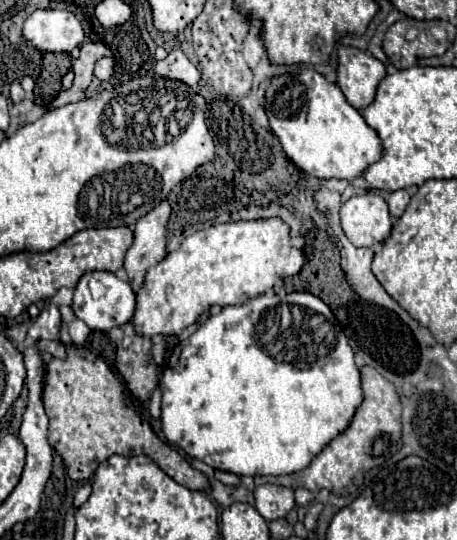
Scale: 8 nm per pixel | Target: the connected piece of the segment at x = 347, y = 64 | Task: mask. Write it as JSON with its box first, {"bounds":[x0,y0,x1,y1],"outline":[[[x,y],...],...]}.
{"bounds":[338,45,386,109],"outline":[[[342,45],[338,47],[338,87],[342,89],[348,103],[356,109],[364,109],[374,101],[376,87],[380,79],[386,75],[384,65],[360,51],[356,47]]]}

